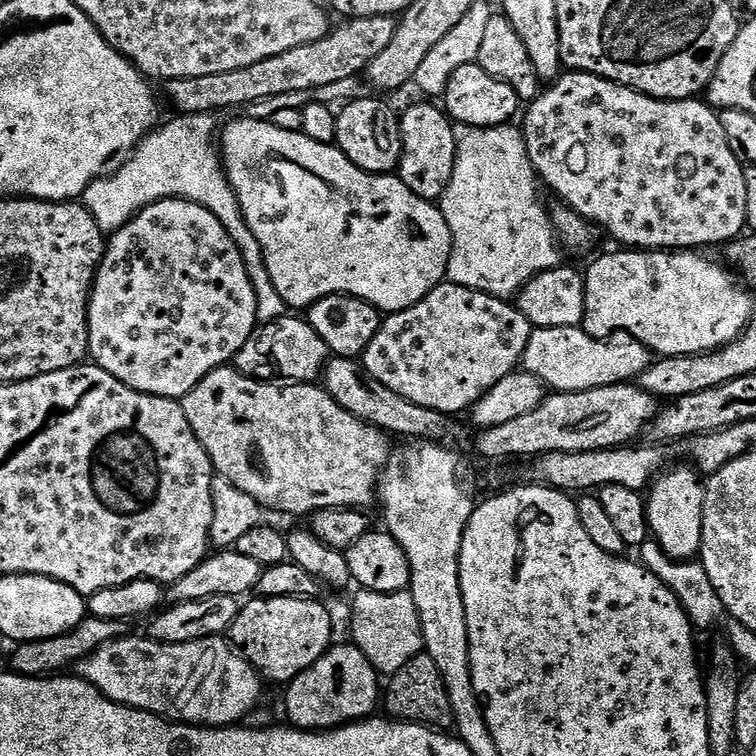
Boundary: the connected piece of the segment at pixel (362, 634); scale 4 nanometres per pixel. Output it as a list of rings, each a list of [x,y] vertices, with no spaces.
[[[367,590],[357,591],[356,601],[352,604],[352,636],[351,643],[366,654],[366,658],[375,666],[377,673],[391,678],[395,672],[402,670],[406,662],[421,655],[425,651],[424,630],[420,624],[418,606],[414,602],[411,591],[402,592],[370,592]]]

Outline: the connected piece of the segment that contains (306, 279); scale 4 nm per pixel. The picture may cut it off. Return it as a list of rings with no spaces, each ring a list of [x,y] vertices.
[[[236,120],[233,124],[223,125],[222,128],[222,163],[228,179],[232,181],[232,189],[240,202],[244,217],[250,226],[254,238],[258,238],[258,246],[262,246],[264,265],[275,284],[278,294],[282,294],[285,305],[292,310],[307,310],[327,296],[357,296],[370,302],[381,313],[391,314],[401,312],[426,298],[439,284],[445,283],[448,275],[448,263],[452,253],[452,235],[446,218],[433,201],[423,200],[410,186],[400,181],[396,174],[373,174],[354,166],[342,149],[322,142],[314,142],[305,136],[303,131],[291,132],[280,129],[273,122],[266,120]]]

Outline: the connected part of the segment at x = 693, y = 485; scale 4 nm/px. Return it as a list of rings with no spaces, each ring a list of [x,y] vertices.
[[[691,467],[688,468],[676,468],[673,472],[665,471],[651,485],[646,496],[651,535],[665,554],[676,561],[691,561],[699,557],[702,542],[704,484],[701,477]]]

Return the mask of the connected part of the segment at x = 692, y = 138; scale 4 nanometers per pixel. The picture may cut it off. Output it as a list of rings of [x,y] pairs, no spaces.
[[[568,70],[551,86],[545,87],[527,108],[523,113],[525,116],[522,131],[528,147],[528,157],[532,167],[536,169],[537,177],[545,185],[548,183],[564,199],[561,201],[567,207],[573,208],[579,216],[589,220],[597,229],[605,228],[620,243],[617,245],[627,246],[632,250],[704,250],[707,249],[704,248],[707,244],[727,245],[745,231],[748,223],[745,165],[734,154],[734,150],[730,150],[730,142],[726,142],[726,130],[722,130],[717,109],[709,106],[703,99],[656,100],[653,96],[635,92],[633,88],[603,80],[601,76]]]

